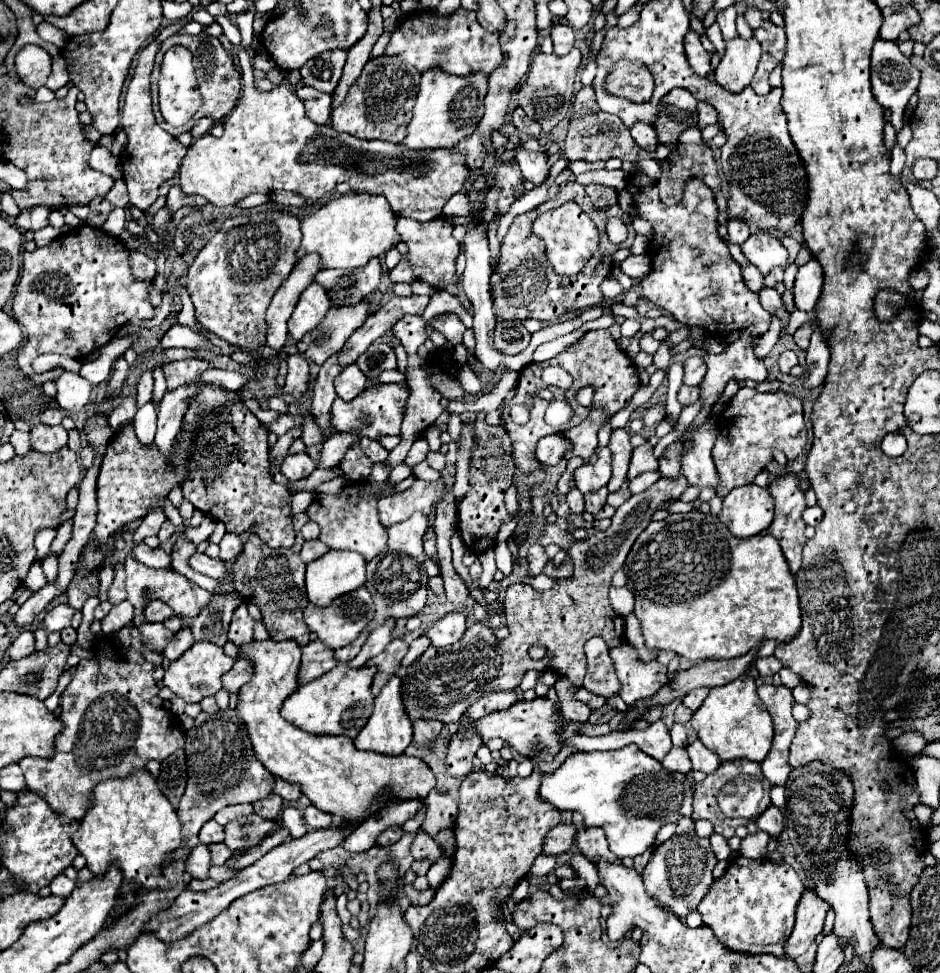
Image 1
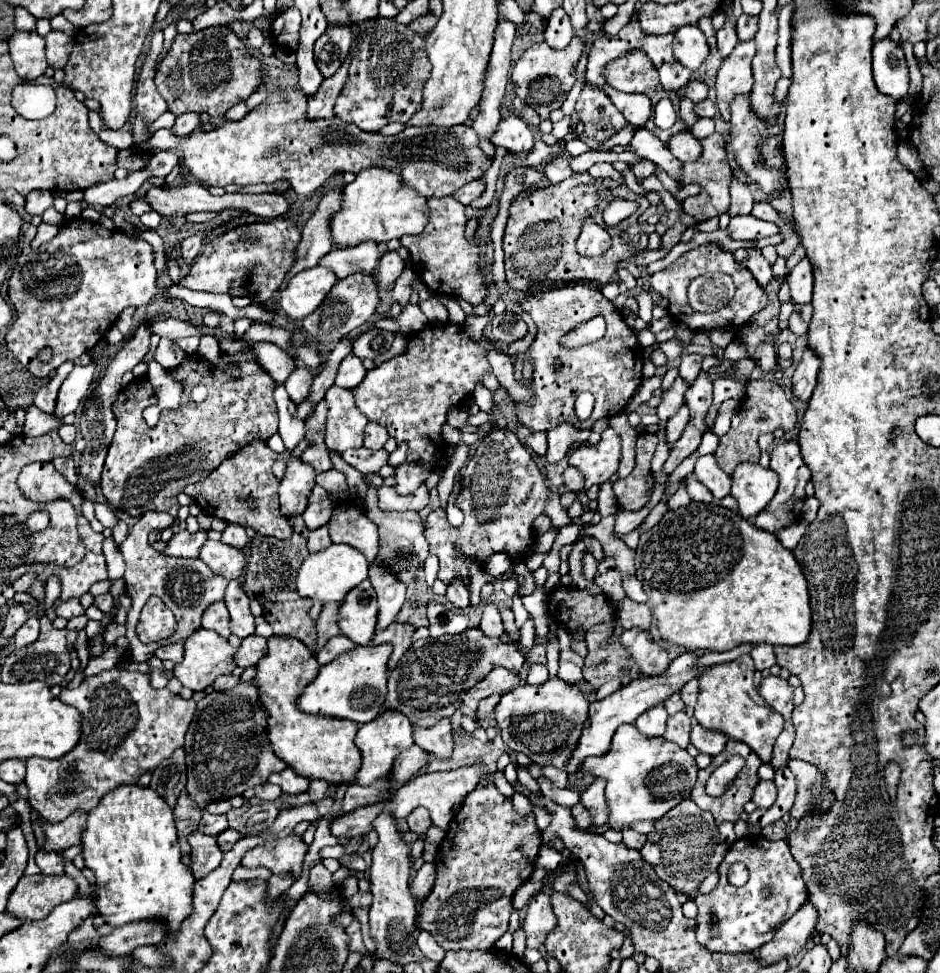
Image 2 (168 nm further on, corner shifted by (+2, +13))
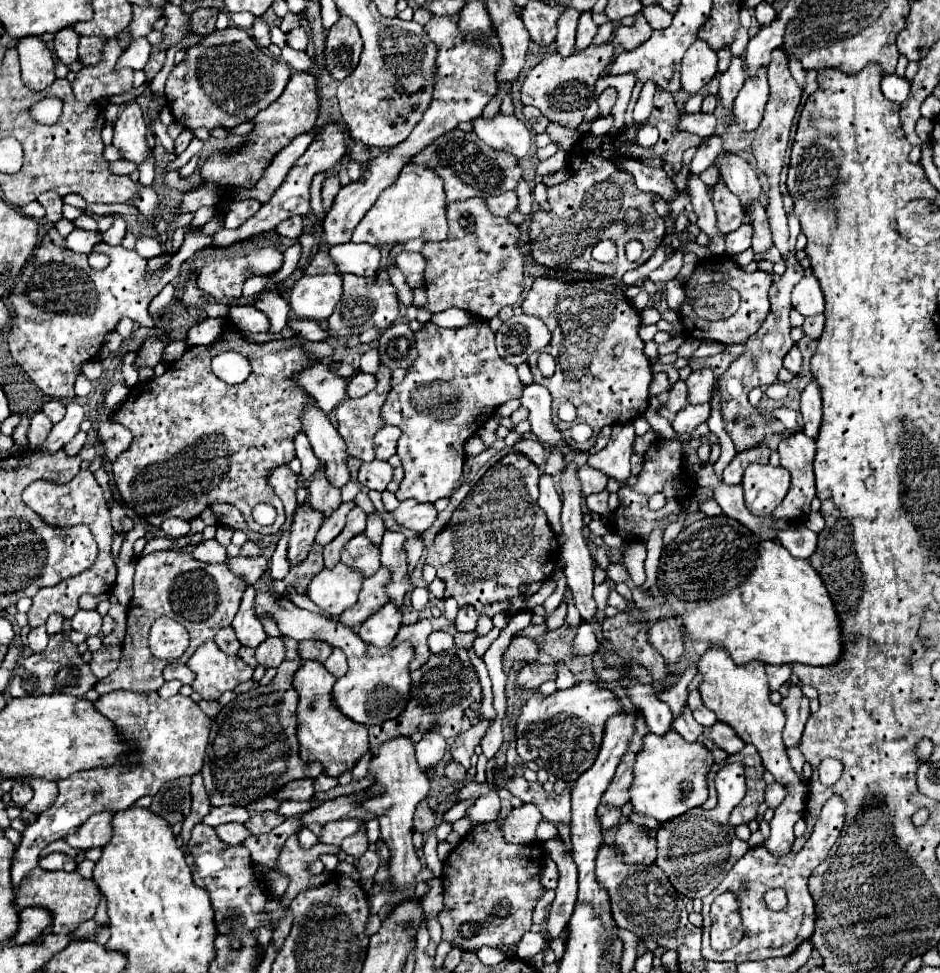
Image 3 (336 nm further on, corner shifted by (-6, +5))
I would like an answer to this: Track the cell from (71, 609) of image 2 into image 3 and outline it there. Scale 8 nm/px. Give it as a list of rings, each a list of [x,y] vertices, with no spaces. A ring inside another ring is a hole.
[[[78,611],[72,617],[72,629],[84,635],[98,635],[102,627],[102,615],[98,611]]]

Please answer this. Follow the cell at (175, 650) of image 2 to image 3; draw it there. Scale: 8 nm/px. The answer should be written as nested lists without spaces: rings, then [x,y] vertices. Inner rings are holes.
[[[168,663],[166,669],[164,669],[164,679],[166,679],[166,681],[178,679],[178,681],[190,685],[190,683],[194,681],[194,677],[196,677],[196,675],[194,675],[186,665],[182,665],[182,663]]]

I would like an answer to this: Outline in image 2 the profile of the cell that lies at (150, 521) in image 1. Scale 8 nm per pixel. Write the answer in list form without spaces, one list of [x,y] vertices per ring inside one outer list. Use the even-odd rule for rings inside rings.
[[[148,511],[136,521],[136,525],[130,529],[126,541],[120,545],[120,551],[122,551],[124,561],[126,561],[126,573],[124,573],[126,593],[132,599],[132,609],[128,611],[128,621],[126,621],[126,629],[128,629],[126,637],[130,639],[126,659],[136,661],[136,663],[146,661],[159,647],[176,643],[178,639],[186,639],[196,629],[200,629],[202,611],[210,603],[224,599],[224,589],[228,583],[228,579],[214,575],[200,559],[174,559],[174,557],[168,557],[168,555],[152,549],[148,545],[148,531],[150,529],[162,529],[164,525],[168,525],[168,517],[164,513]],[[150,595],[158,595],[166,603],[166,607],[172,609],[178,627],[176,627],[176,633],[171,637],[157,643],[144,645],[136,635],[136,623],[138,623],[138,615],[140,615],[142,607]]]

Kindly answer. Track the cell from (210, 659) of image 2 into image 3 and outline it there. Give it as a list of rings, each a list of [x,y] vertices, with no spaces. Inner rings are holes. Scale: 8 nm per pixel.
[[[214,641],[198,647],[186,665],[196,673],[192,689],[206,701],[214,701],[224,691],[232,691],[238,683],[252,679],[254,673],[240,657],[222,653]]]

